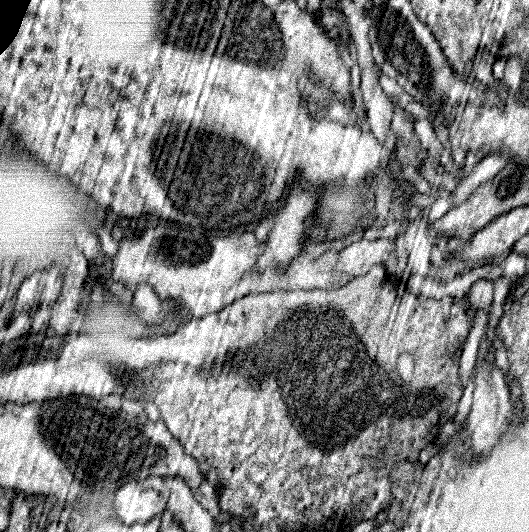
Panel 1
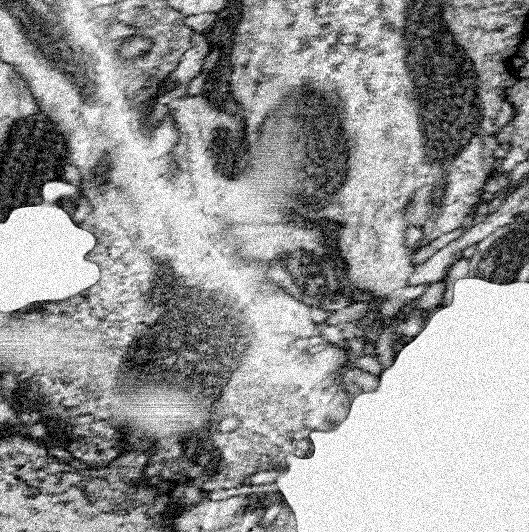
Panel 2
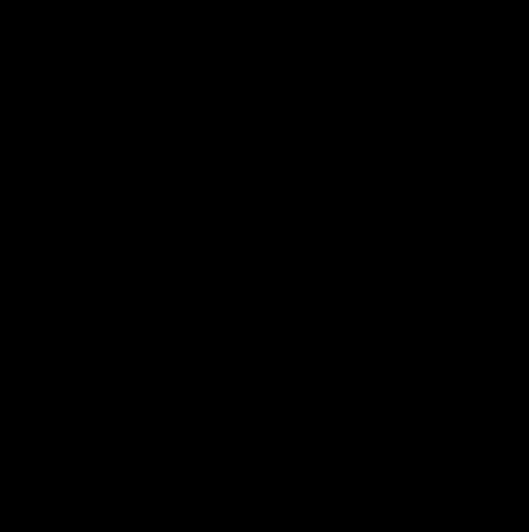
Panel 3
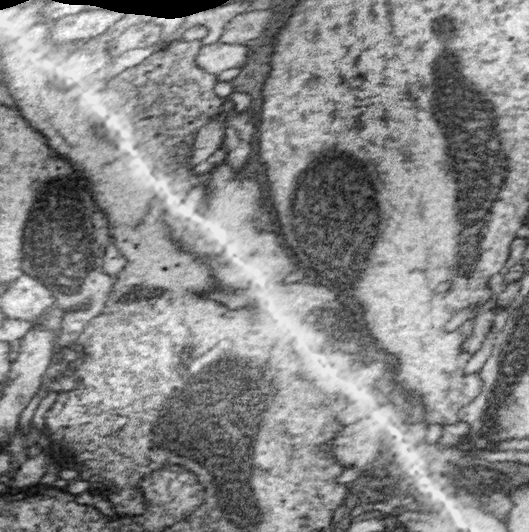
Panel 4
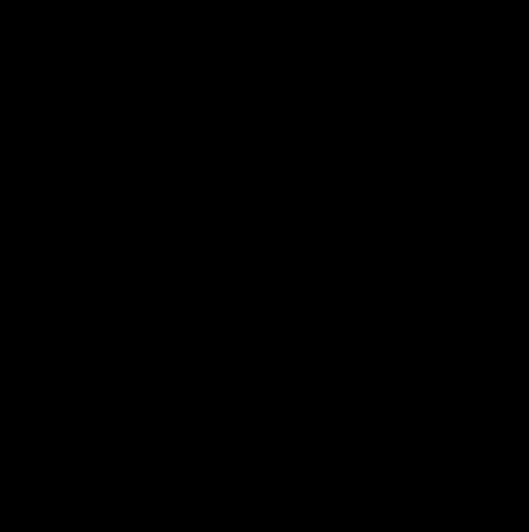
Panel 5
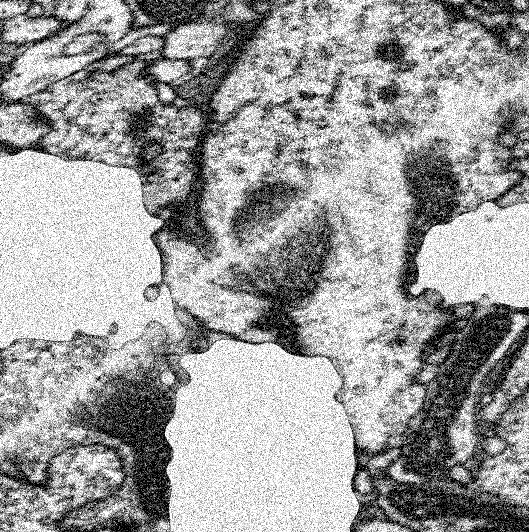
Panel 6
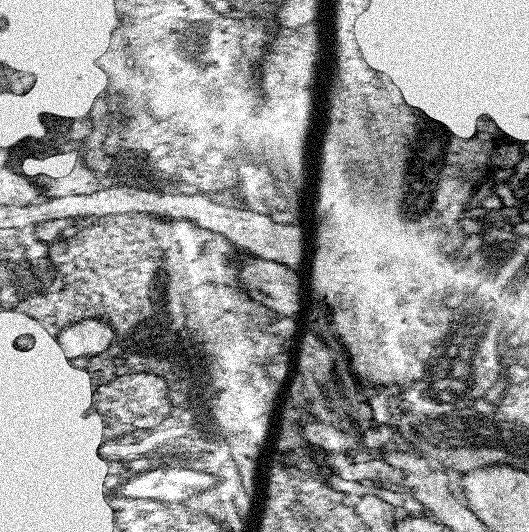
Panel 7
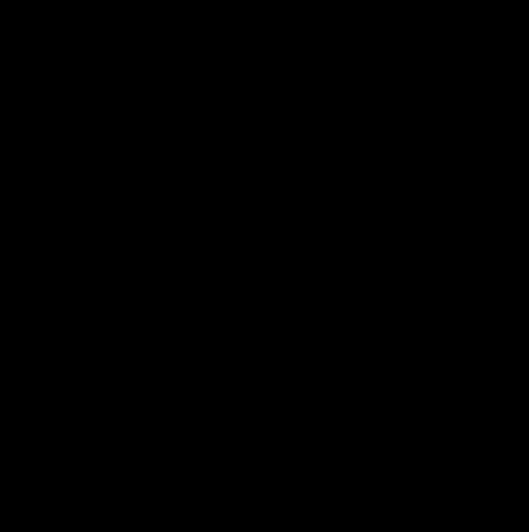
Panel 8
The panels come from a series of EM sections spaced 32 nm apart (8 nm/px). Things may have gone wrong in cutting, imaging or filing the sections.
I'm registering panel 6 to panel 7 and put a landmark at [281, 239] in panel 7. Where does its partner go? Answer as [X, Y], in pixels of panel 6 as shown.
[224, 306]

